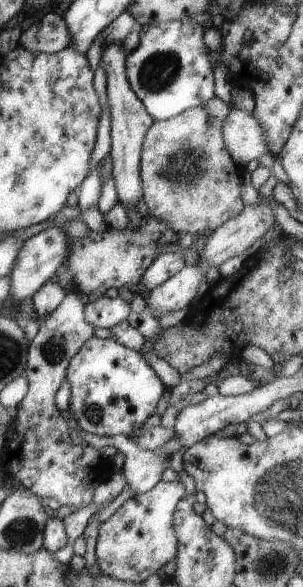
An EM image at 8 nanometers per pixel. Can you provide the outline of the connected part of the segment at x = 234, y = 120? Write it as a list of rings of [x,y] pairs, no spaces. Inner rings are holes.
[[[234,108],[230,115],[226,116],[224,138],[230,157],[244,167],[248,161],[270,153],[269,142],[266,141],[261,122],[253,113],[246,113],[238,108]]]

